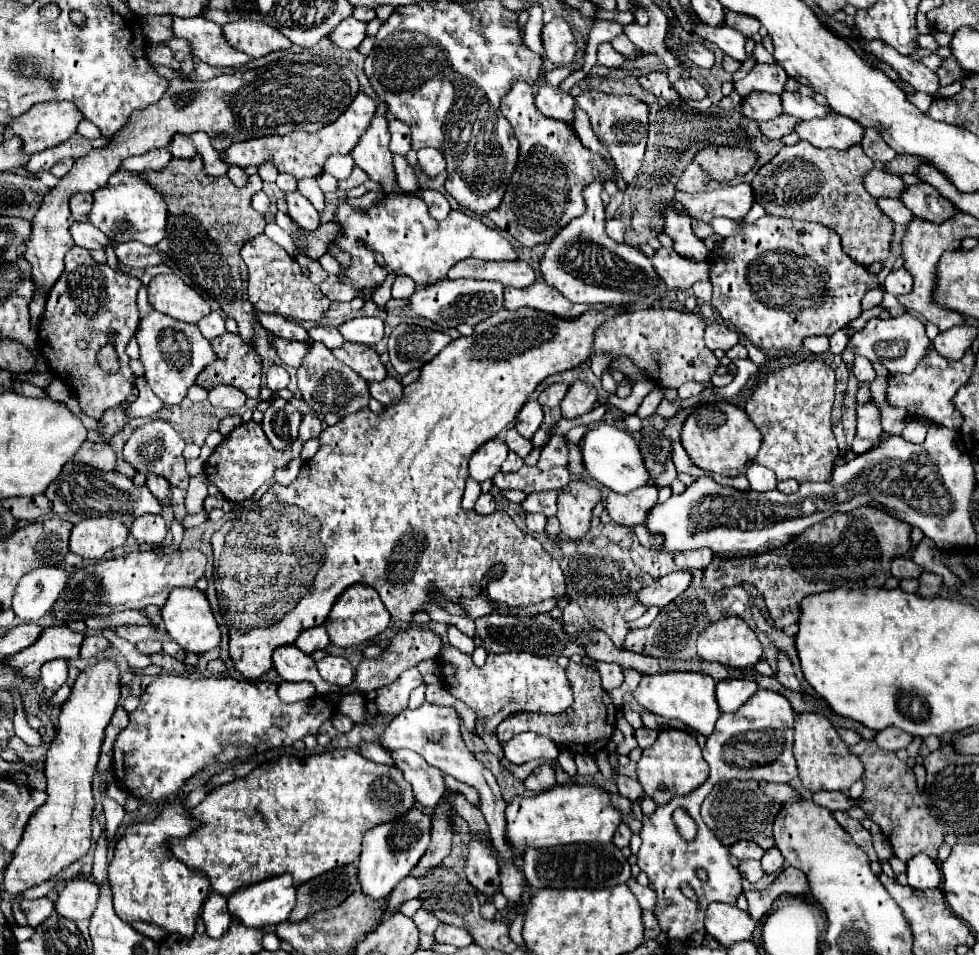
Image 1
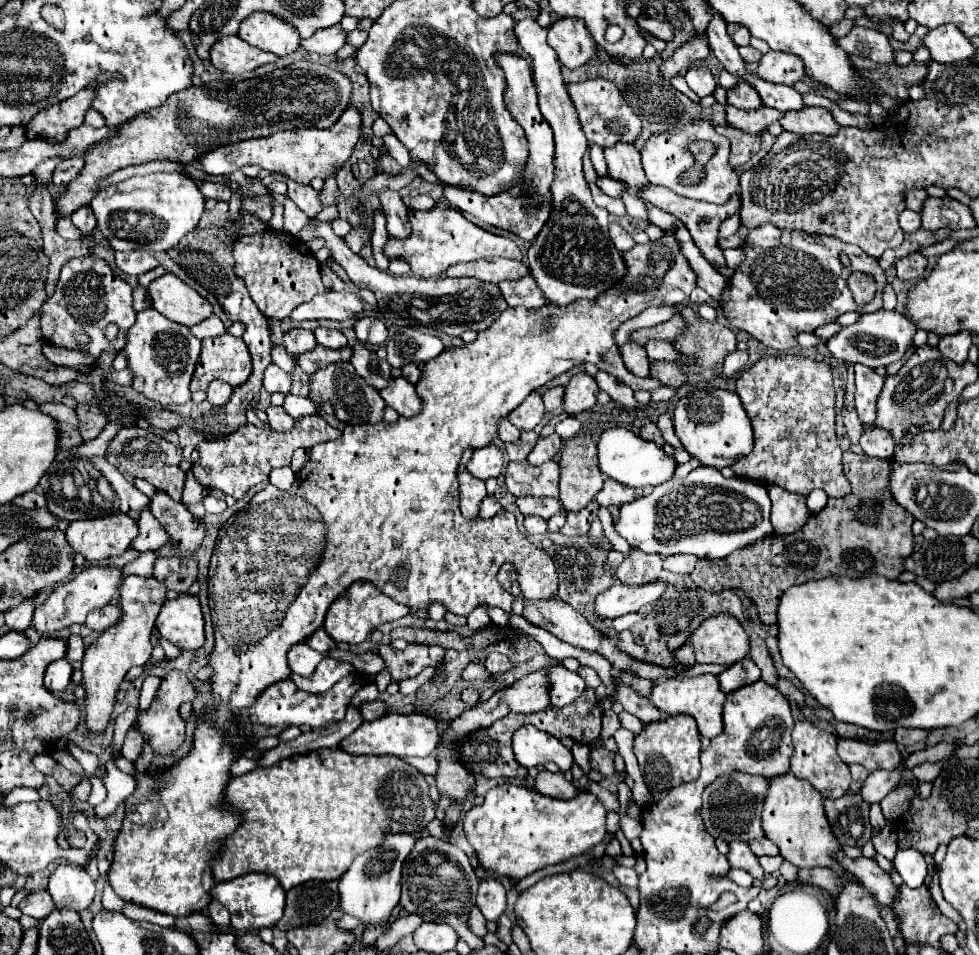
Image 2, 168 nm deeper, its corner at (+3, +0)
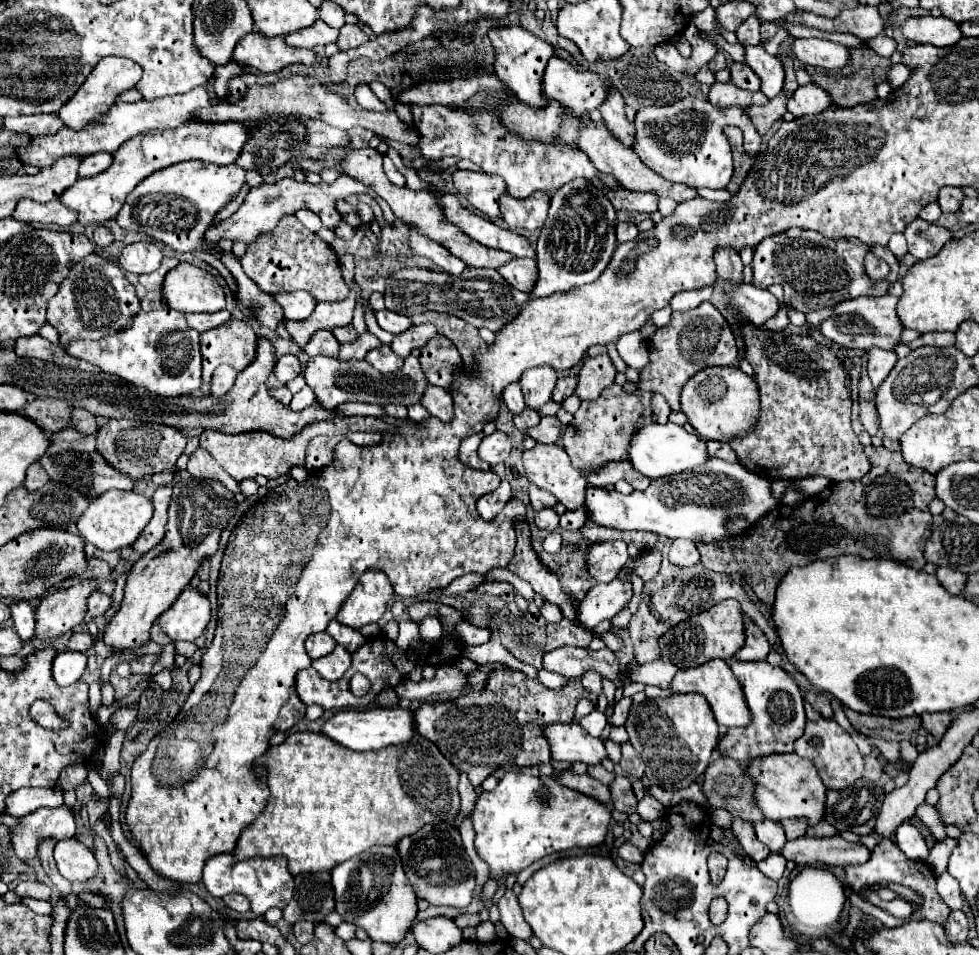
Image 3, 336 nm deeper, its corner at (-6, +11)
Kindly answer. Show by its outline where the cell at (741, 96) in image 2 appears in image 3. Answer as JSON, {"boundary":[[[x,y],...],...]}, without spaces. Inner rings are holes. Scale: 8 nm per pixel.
{"boundary":[[[731,64],[731,82],[737,88],[749,90],[749,92],[759,92],[761,90],[761,80],[755,76],[755,72],[747,64]]]}

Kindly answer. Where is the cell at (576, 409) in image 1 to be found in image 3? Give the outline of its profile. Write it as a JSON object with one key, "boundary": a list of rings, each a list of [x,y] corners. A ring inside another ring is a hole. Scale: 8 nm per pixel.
{"boundary":[[[607,354],[585,358],[583,368],[577,376],[577,388],[575,394],[581,400],[595,400],[605,388],[609,388],[615,382],[615,368],[611,364],[611,358]]]}

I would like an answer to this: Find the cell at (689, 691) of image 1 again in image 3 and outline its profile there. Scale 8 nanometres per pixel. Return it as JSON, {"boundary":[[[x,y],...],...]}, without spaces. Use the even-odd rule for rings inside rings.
{"boundary":[[[711,660],[711,662],[701,664],[701,666],[679,670],[675,674],[675,678],[671,680],[671,690],[675,694],[687,694],[687,692],[703,694],[707,698],[713,714],[715,714],[717,724],[721,724],[721,726],[727,726],[727,728],[731,728],[731,726],[745,726],[751,720],[749,708],[745,708],[745,698],[743,698],[741,686],[737,684],[737,678],[733,676],[731,668],[727,666],[725,660]]]}

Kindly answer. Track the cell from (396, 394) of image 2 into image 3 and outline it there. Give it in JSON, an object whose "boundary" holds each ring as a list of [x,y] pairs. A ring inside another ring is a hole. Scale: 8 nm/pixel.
{"boundary":[[[427,386],[423,396],[421,396],[421,406],[431,414],[437,416],[439,420],[451,420],[453,418],[453,400],[447,390],[437,388],[437,386]]]}

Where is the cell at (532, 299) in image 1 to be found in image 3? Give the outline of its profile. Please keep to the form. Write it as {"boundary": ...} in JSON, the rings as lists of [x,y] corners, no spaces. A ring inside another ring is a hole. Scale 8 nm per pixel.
{"boundary":[[[515,258],[509,264],[503,264],[499,272],[509,284],[513,284],[513,288],[527,294],[531,294],[537,284],[537,262],[533,258]]]}

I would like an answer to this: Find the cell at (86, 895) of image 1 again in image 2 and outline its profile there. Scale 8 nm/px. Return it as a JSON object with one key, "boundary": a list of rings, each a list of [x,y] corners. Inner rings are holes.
{"boundary":[[[56,865],[48,881],[48,891],[58,909],[70,907],[74,911],[82,911],[94,899],[94,879],[84,867]]]}

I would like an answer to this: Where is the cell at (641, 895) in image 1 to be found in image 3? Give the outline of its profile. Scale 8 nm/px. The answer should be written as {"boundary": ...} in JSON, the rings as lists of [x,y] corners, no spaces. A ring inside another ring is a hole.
{"boundary":[[[625,842],[623,846],[619,846],[619,856],[623,860],[627,860],[627,862],[633,862],[633,864],[641,864],[643,862],[643,852],[637,846],[629,844],[629,842]]]}

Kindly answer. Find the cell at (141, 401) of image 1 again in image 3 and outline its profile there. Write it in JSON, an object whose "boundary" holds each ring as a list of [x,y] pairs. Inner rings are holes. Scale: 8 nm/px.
{"boundary":[[[65,428],[63,432],[51,434],[51,446],[49,452],[39,460],[41,466],[47,470],[49,478],[53,482],[65,482],[67,486],[75,488],[77,492],[81,492],[81,496],[85,496],[87,500],[99,498],[103,496],[107,490],[125,490],[131,492],[135,488],[135,480],[123,472],[119,472],[117,468],[113,468],[95,448],[95,440],[97,434],[85,434],[79,432],[75,428]]]}

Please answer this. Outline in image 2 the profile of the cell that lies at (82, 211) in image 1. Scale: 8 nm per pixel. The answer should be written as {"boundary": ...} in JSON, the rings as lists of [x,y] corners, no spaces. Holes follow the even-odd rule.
{"boundary":[[[80,207],[76,213],[72,213],[72,223],[80,229],[82,235],[88,235],[96,227],[96,217],[90,207]]]}

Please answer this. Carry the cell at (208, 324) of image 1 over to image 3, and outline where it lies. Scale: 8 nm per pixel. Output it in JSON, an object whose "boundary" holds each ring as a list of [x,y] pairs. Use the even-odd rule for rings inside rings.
{"boundary":[[[219,310],[213,314],[187,314],[189,326],[199,330],[199,332],[207,332],[217,328],[219,324],[225,324],[227,320],[231,320],[231,312],[229,310]]]}

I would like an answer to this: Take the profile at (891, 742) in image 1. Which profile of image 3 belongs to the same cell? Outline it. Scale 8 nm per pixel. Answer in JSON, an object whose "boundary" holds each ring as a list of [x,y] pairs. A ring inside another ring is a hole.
{"boundary":[[[937,712],[937,714],[923,714],[921,716],[921,726],[935,738],[941,738],[945,728],[949,726],[949,714],[947,712]]]}

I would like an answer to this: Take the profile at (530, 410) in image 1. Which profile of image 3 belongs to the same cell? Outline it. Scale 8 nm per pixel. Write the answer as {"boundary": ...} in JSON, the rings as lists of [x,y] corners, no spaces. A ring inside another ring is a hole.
{"boundary":[[[535,368],[529,372],[523,372],[521,376],[521,390],[525,404],[531,410],[539,410],[547,400],[551,400],[551,392],[557,382],[557,374],[551,368]]]}

